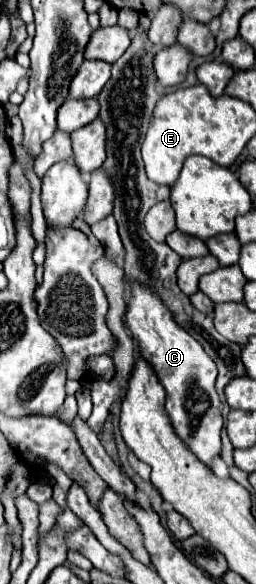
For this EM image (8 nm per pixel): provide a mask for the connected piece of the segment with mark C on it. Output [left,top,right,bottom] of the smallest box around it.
[124,282,220,466]

